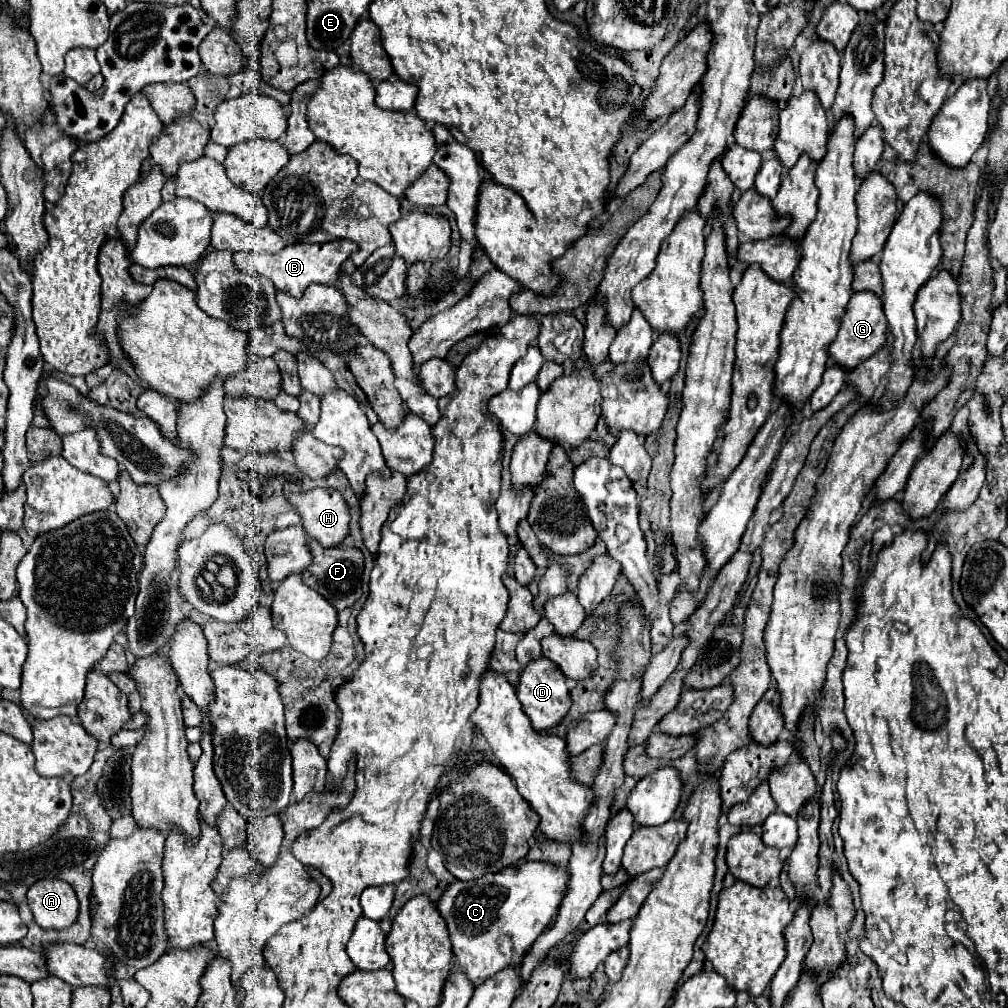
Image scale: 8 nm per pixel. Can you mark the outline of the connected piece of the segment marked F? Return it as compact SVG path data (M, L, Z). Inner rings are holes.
M309 539L309 549L313 555L313 561L307 569L303 569L301 579L305 585L321 593L337 611L351 607L361 597L361 573L363 573L363 555L357 547L347 545L333 545L333 547L321 547L319 541Z

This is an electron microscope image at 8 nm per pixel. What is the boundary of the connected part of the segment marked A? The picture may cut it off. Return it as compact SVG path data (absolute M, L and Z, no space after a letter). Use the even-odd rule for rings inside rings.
M41 879L27 891L27 903L35 921L45 929L71 927L79 915L73 887L63 879Z

